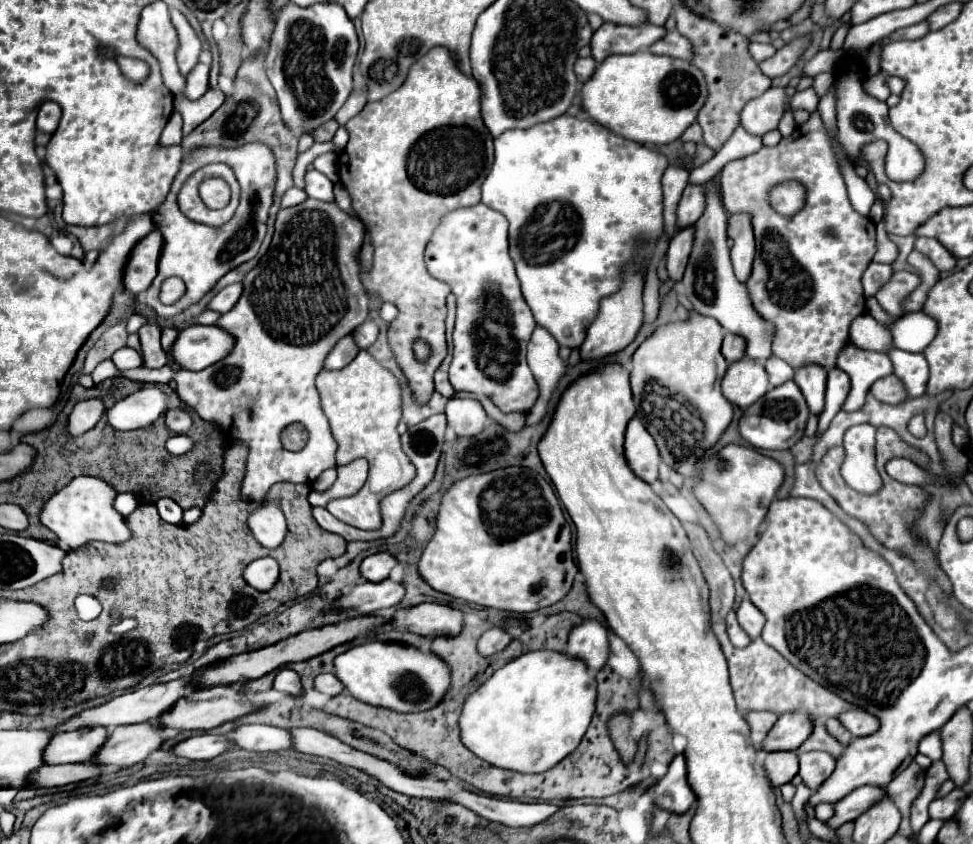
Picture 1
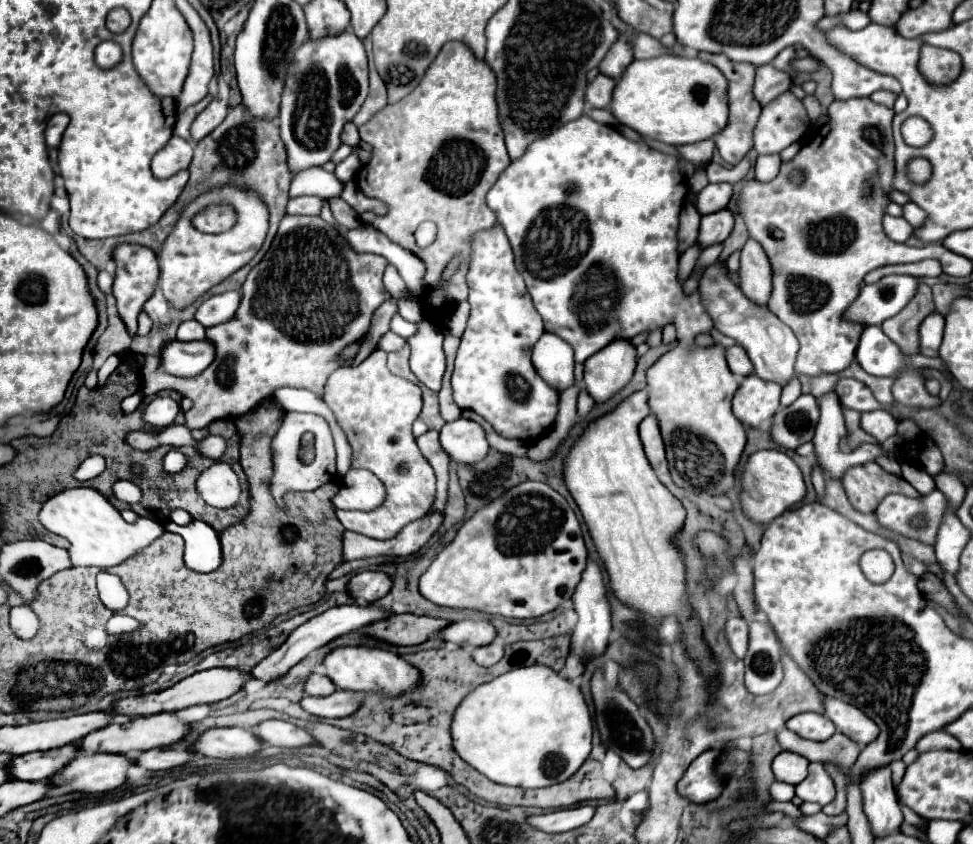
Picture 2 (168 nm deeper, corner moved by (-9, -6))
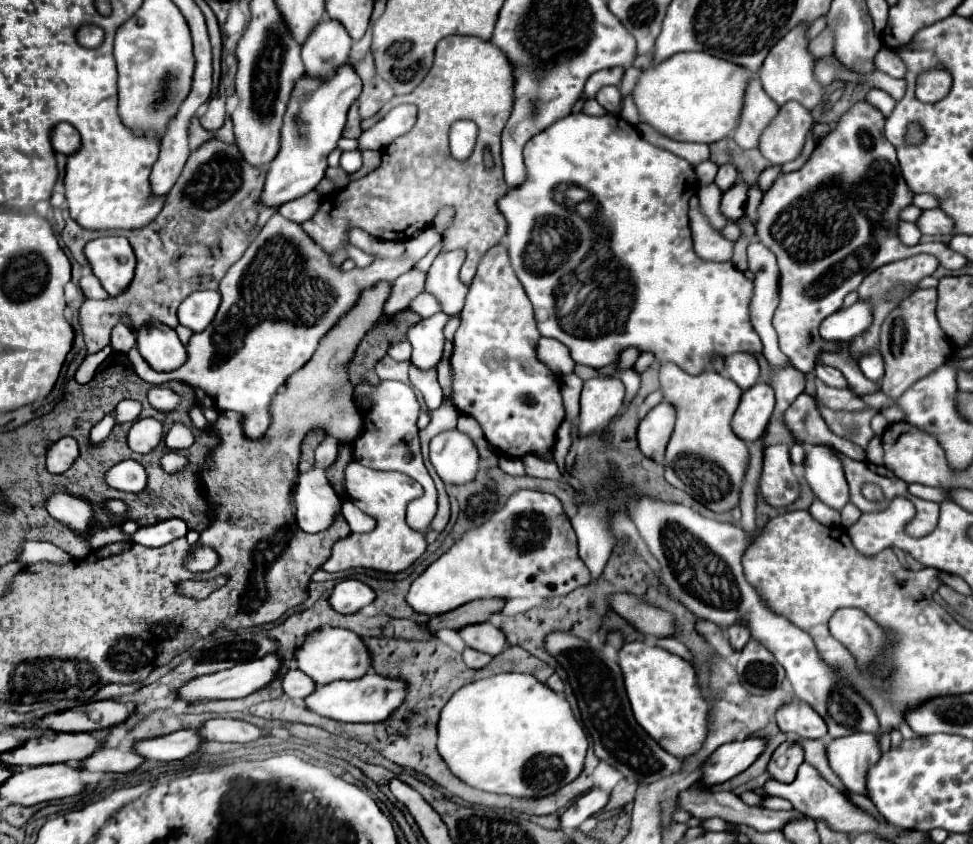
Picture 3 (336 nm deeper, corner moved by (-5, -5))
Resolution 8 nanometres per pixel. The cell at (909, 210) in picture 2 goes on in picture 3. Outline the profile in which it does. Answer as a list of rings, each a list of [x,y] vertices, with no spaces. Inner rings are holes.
[[[926,209],[916,219],[916,227],[920,229],[922,235],[942,235],[952,231],[952,221],[940,209]]]

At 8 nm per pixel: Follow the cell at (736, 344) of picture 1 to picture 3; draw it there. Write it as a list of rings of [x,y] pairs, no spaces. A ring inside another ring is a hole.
[[[732,353],[724,359],[726,375],[744,391],[744,387],[752,387],[760,379],[758,361],[750,353]]]

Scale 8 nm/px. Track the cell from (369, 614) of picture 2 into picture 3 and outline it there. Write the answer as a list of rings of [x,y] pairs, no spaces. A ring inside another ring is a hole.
[[[268,653],[268,655],[260,657],[260,659],[254,659],[254,661],[248,661],[248,663],[238,663],[232,669],[192,679],[190,683],[186,683],[180,689],[180,697],[184,701],[200,701],[200,699],[210,701],[210,699],[238,699],[238,697],[246,697],[246,695],[258,691],[260,687],[266,687],[278,675],[280,667],[282,667],[282,657],[278,653]]]

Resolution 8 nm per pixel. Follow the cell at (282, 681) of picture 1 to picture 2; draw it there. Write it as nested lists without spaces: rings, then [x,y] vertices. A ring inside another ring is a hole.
[[[336,690],[322,698],[302,698],[300,706],[318,718],[346,718],[352,716],[362,706],[364,694],[350,690]]]

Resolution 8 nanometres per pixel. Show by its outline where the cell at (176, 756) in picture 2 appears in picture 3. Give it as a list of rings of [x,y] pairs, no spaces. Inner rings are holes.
[[[104,747],[96,751],[90,759],[82,763],[86,771],[114,771],[114,773],[130,773],[144,763],[144,757],[134,751],[122,751],[118,747]]]

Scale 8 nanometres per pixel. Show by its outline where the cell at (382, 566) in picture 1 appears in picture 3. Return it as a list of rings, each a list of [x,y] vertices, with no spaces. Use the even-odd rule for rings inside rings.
[[[344,579],[338,581],[332,595],[330,595],[330,605],[338,611],[338,613],[356,613],[362,607],[370,605],[376,599],[376,593],[372,591],[372,587],[368,587],[366,583],[358,581],[358,579]]]

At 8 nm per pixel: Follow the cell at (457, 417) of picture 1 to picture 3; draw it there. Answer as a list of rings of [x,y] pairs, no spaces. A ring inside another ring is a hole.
[[[448,429],[430,441],[430,461],[444,483],[462,485],[474,479],[480,455],[466,433]]]

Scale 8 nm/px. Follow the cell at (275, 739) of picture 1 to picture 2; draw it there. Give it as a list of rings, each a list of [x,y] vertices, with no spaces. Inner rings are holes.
[[[210,728],[202,732],[188,750],[208,758],[244,758],[256,754],[262,748],[262,742],[246,730],[240,728]]]

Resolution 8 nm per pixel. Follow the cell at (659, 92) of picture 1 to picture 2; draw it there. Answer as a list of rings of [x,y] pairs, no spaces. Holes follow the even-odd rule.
[[[662,54],[652,60],[634,60],[622,78],[616,82],[610,112],[614,118],[630,126],[632,130],[650,136],[654,140],[660,140],[664,144],[692,144],[700,140],[708,140],[722,132],[728,120],[728,80],[722,76],[714,64],[708,64],[700,58],[688,58],[688,56],[674,56],[674,54]]]

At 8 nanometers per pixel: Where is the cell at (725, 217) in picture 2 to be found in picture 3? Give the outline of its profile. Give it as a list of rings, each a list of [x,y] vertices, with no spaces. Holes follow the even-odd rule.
[[[736,183],[730,191],[726,191],[726,193],[722,195],[720,213],[722,213],[730,223],[736,223],[736,221],[744,215],[746,191],[748,191],[748,185],[744,185],[744,183]]]

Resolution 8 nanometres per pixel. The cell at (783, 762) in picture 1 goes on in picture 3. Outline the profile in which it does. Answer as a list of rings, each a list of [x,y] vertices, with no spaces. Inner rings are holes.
[[[784,741],[774,753],[772,753],[772,759],[768,763],[768,775],[776,781],[782,781],[782,783],[790,783],[796,773],[798,773],[798,767],[804,763],[804,751],[802,747],[794,741]]]

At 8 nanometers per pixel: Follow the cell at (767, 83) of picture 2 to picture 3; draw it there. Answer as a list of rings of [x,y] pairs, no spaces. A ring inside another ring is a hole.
[[[754,75],[746,87],[744,95],[744,109],[738,121],[738,127],[732,135],[732,139],[742,147],[742,149],[754,149],[758,147],[758,137],[764,131],[766,123],[774,119],[778,113],[778,105],[766,95],[760,79]]]

